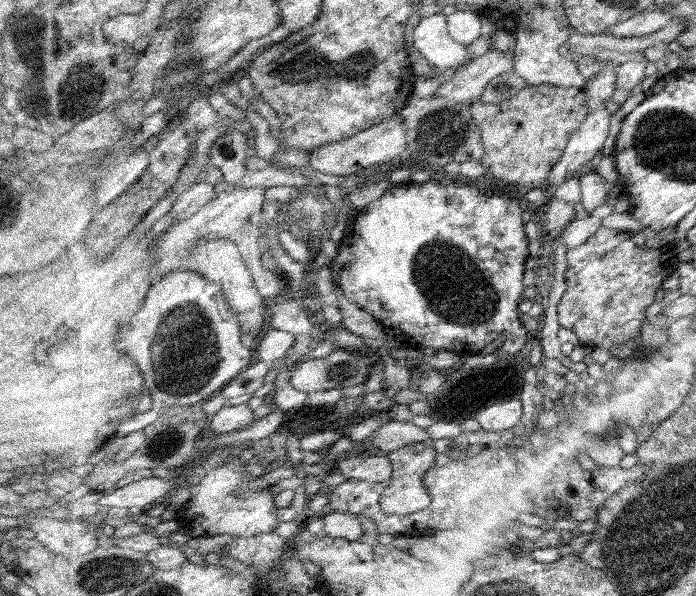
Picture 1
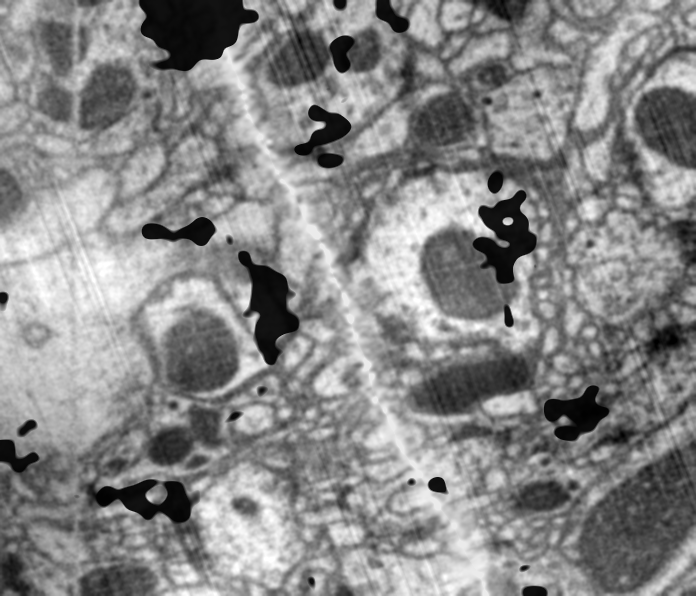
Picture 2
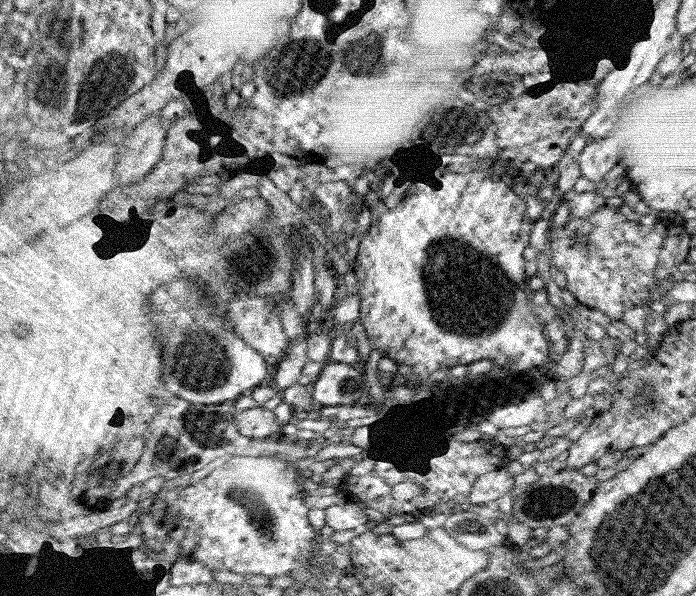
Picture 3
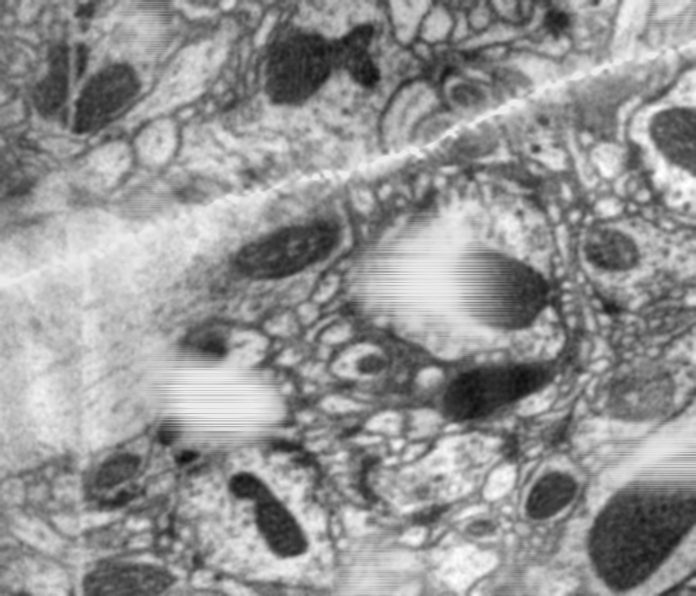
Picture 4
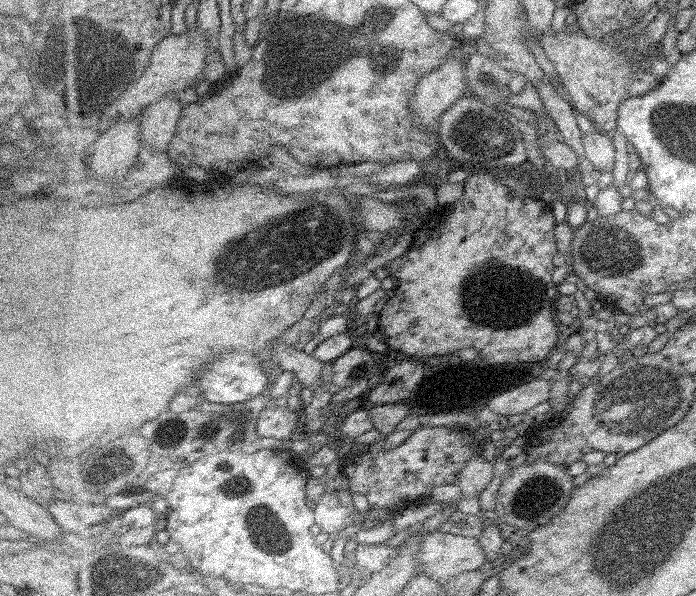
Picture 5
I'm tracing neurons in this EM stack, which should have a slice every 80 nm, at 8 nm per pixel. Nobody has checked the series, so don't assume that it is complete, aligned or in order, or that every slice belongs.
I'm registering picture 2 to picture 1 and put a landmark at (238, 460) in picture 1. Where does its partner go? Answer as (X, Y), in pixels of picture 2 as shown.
(250, 466)

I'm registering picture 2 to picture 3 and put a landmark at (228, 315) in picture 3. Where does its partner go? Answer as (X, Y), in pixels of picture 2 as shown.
(232, 312)

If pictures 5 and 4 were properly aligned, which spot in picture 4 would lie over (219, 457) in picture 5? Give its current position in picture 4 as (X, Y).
(217, 451)

